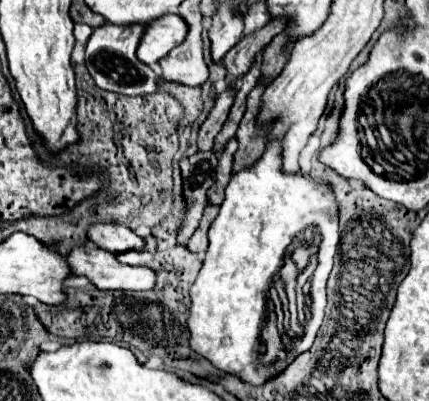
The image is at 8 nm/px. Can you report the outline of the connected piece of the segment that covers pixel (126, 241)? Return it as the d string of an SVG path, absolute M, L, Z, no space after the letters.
M94 224L88 230L88 238L96 242L102 250L120 254L128 250L142 250L146 246L144 238L136 236L130 228L120 224Z

